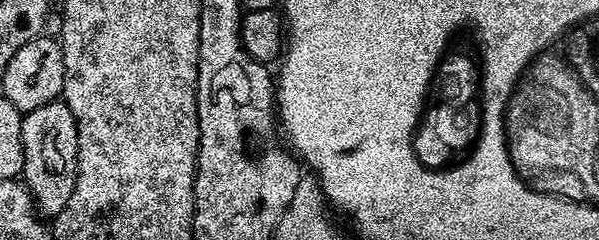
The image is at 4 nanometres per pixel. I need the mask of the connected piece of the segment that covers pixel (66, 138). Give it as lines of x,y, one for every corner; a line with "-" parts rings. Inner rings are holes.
62,98
39,106
37,110
26,113
23,118
23,171
22,183
27,185
35,207
44,217
54,218
65,210
69,202
69,194
73,194
73,186
77,178
77,122
73,118
73,110

